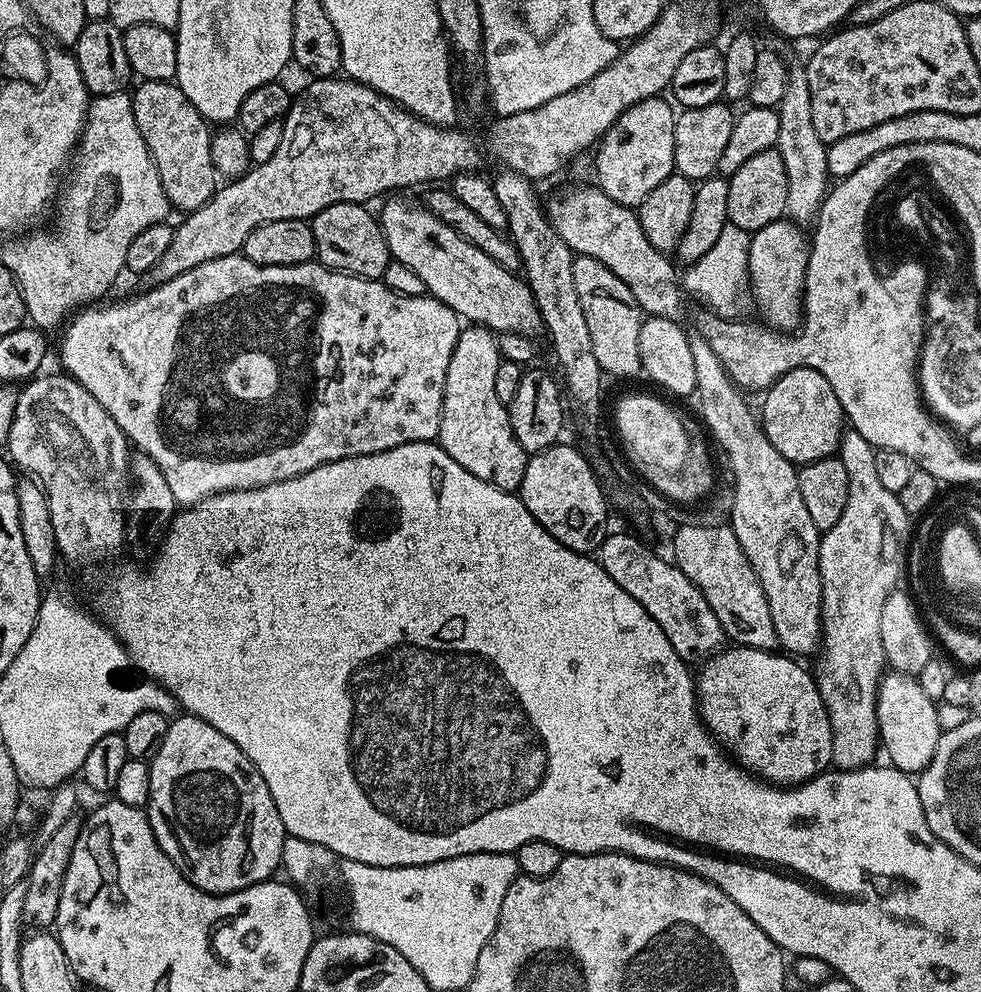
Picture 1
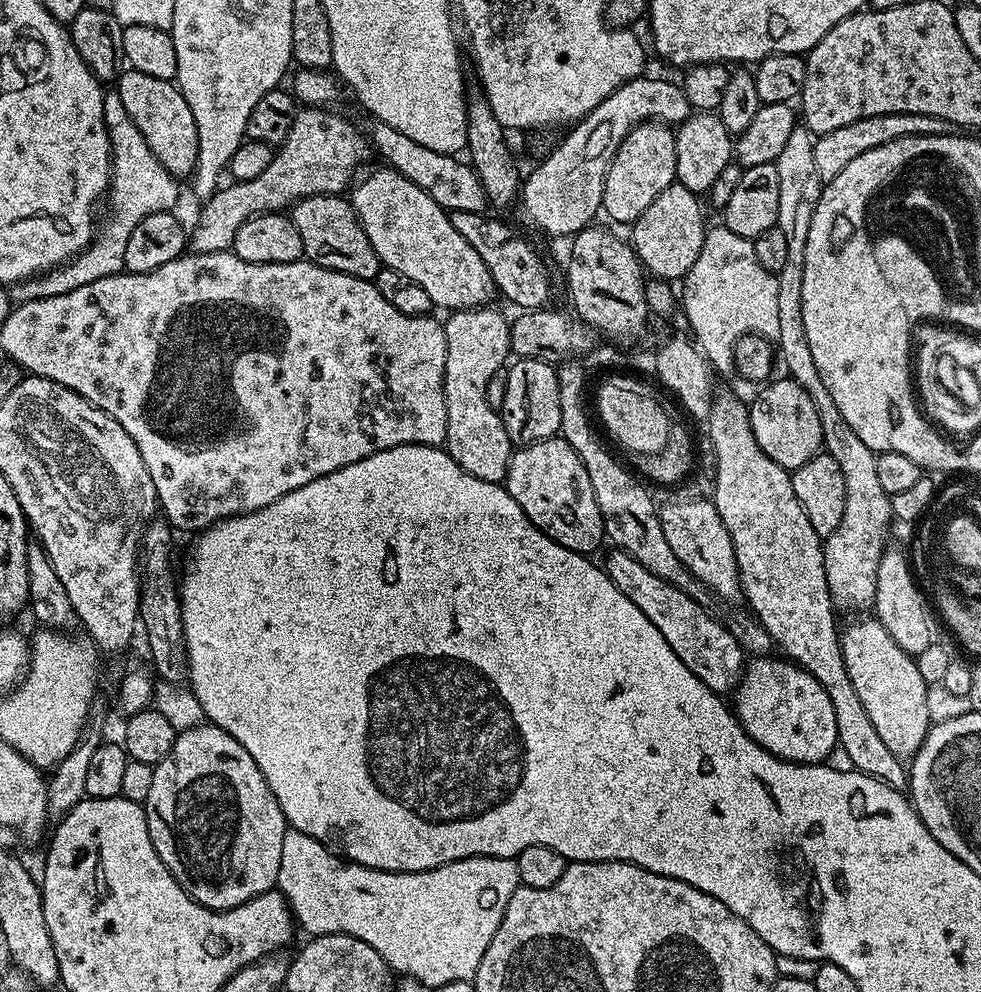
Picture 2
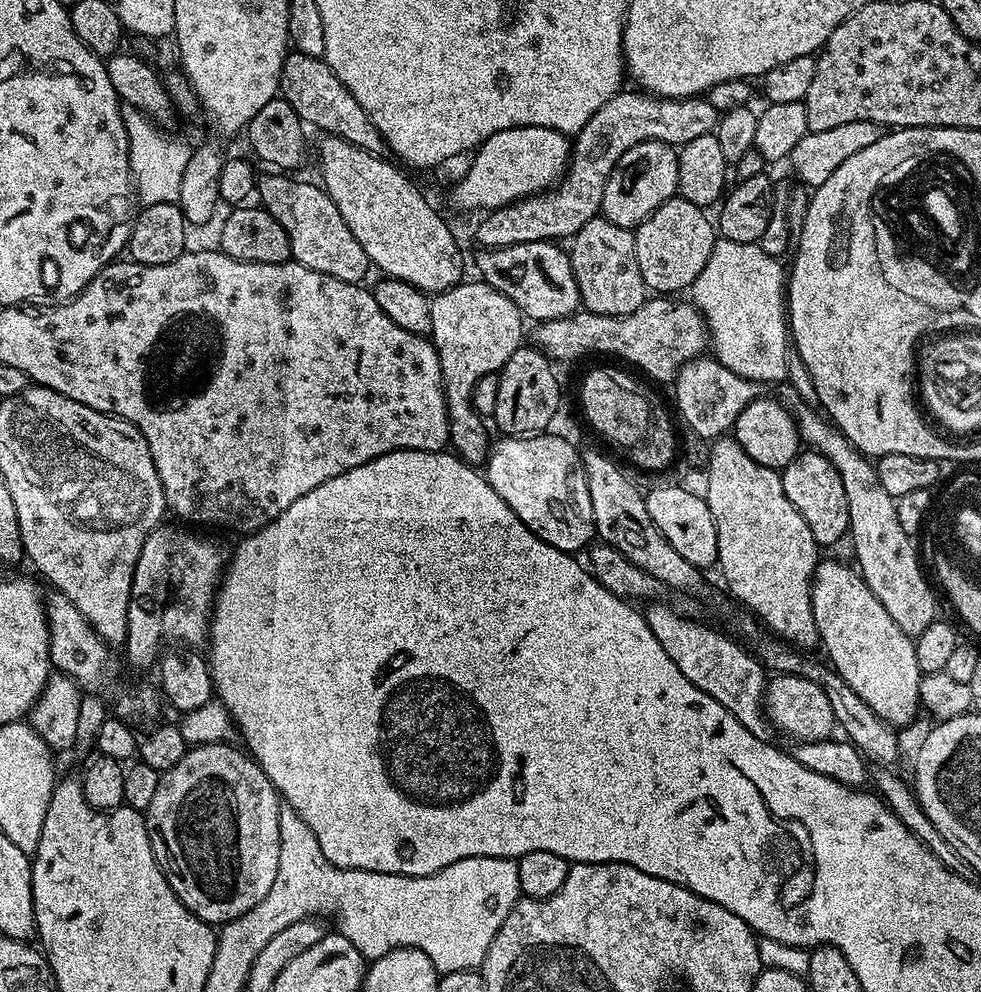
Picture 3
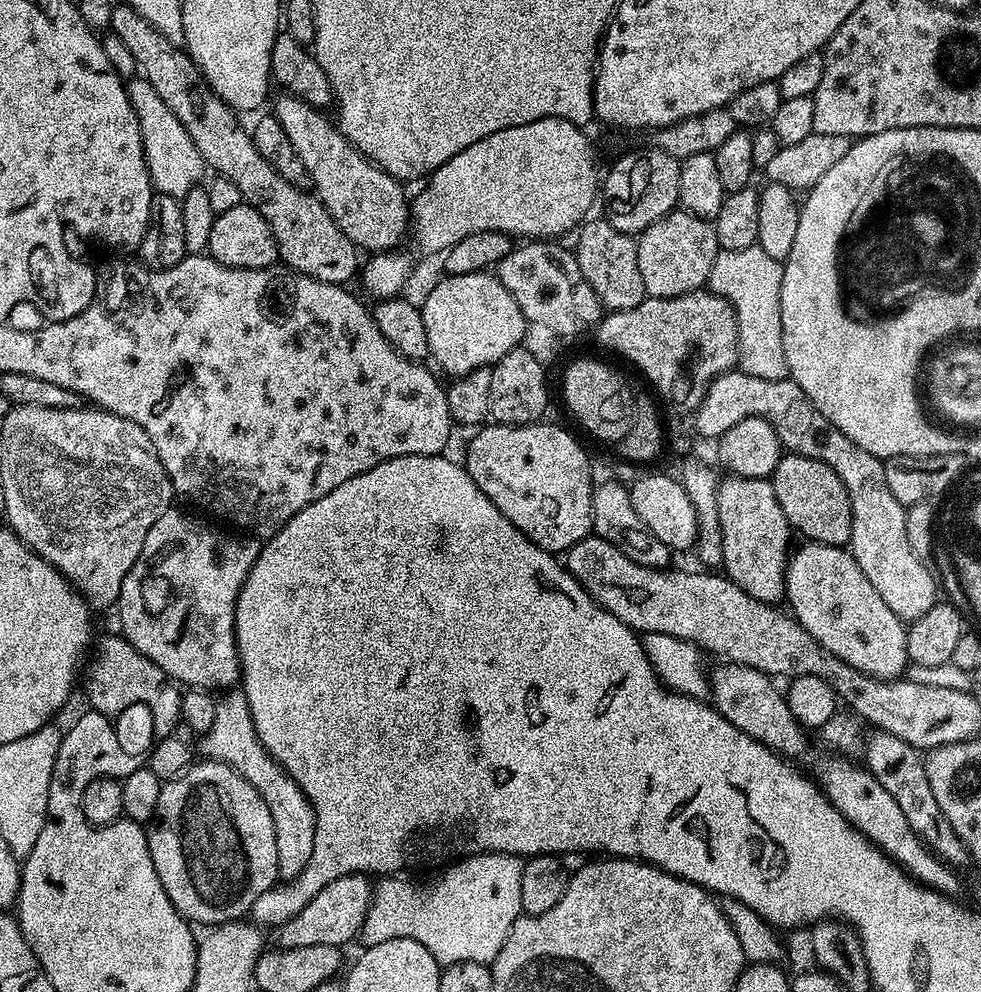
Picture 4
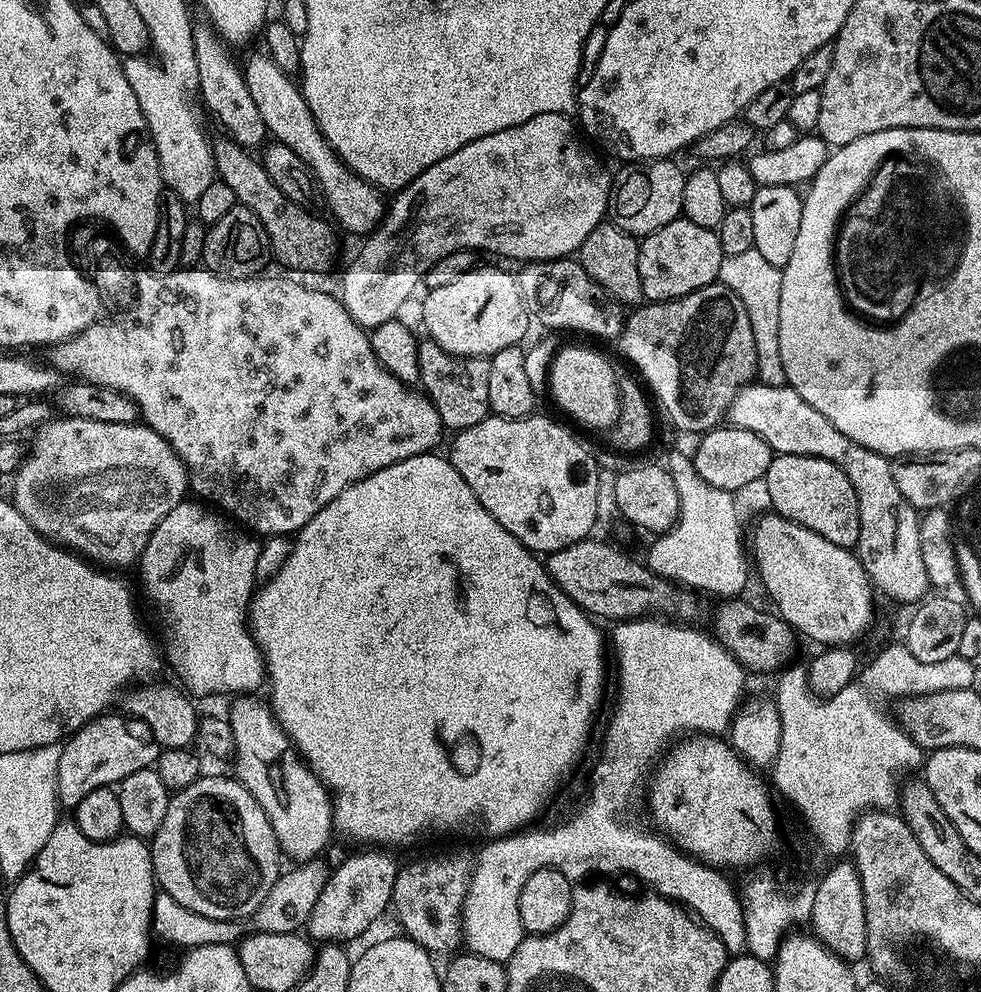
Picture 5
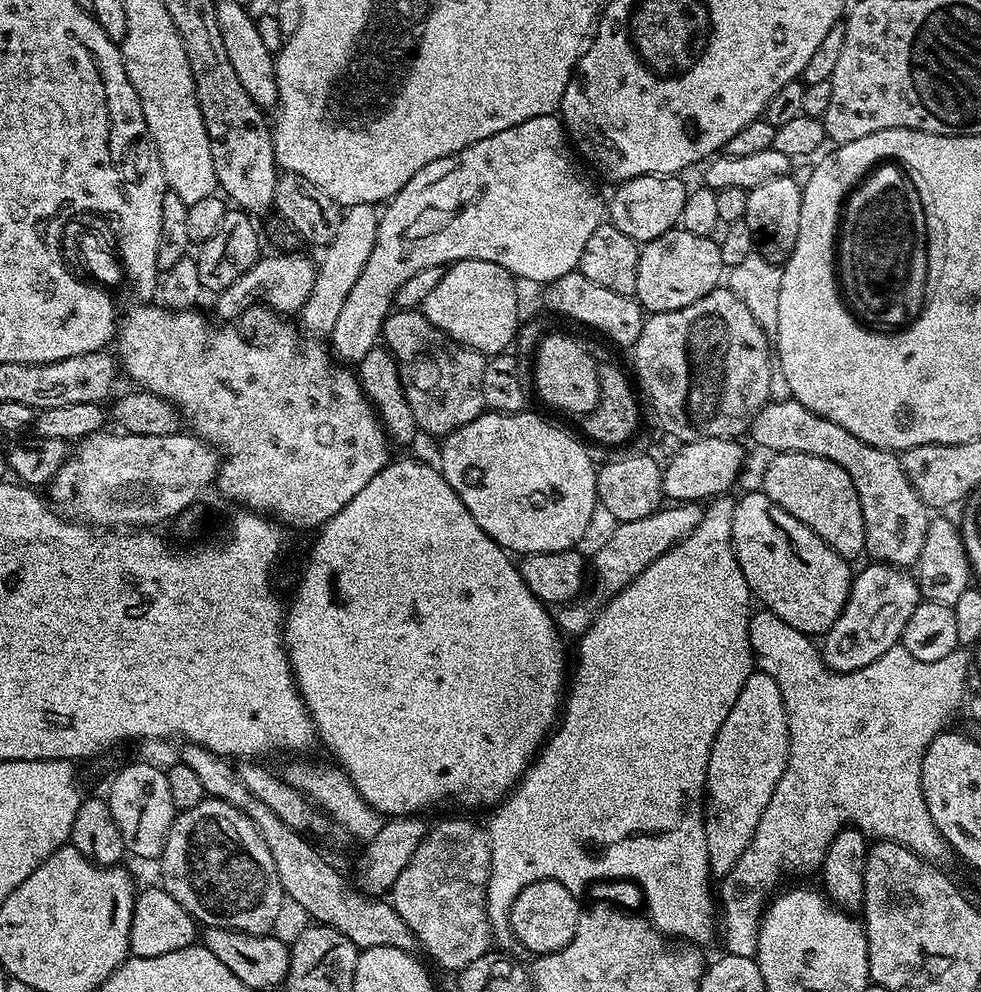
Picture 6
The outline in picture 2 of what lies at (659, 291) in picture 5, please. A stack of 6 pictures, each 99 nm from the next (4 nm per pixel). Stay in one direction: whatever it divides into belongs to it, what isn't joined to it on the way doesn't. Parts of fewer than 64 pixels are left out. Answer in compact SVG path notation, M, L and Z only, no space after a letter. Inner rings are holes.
M673 182L646 206L644 213L630 225L630 243L637 260L645 269L648 268L657 280L665 282L683 281L684 275L694 266L702 250L706 223L704 212L700 209L701 197L695 192L686 190L678 182Z

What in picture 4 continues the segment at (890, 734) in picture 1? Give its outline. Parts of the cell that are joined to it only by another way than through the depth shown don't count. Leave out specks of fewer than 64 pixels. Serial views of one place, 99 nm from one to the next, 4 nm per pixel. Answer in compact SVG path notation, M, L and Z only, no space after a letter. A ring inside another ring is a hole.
M815 542L801 543L801 548L788 557L788 569L784 572L784 595L791 615L830 654L842 658L850 666L868 673L877 680L895 680L905 675L909 667L906 650L906 624L900 620L882 598L878 598L878 590L870 586L870 578L862 574L862 566L847 547L835 548L829 544Z

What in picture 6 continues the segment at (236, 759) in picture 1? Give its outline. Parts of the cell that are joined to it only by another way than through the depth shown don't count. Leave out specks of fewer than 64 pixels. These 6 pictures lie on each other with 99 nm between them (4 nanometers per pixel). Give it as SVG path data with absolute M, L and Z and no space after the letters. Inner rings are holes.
M205 798L196 806L177 811L166 846L158 858L159 864L159 883L171 894L174 902L188 911L193 920L210 928L227 928L262 936L275 929L272 927L286 905L284 888L278 882L278 870L274 870L274 858L270 858L262 834L245 812L230 806L225 800Z

